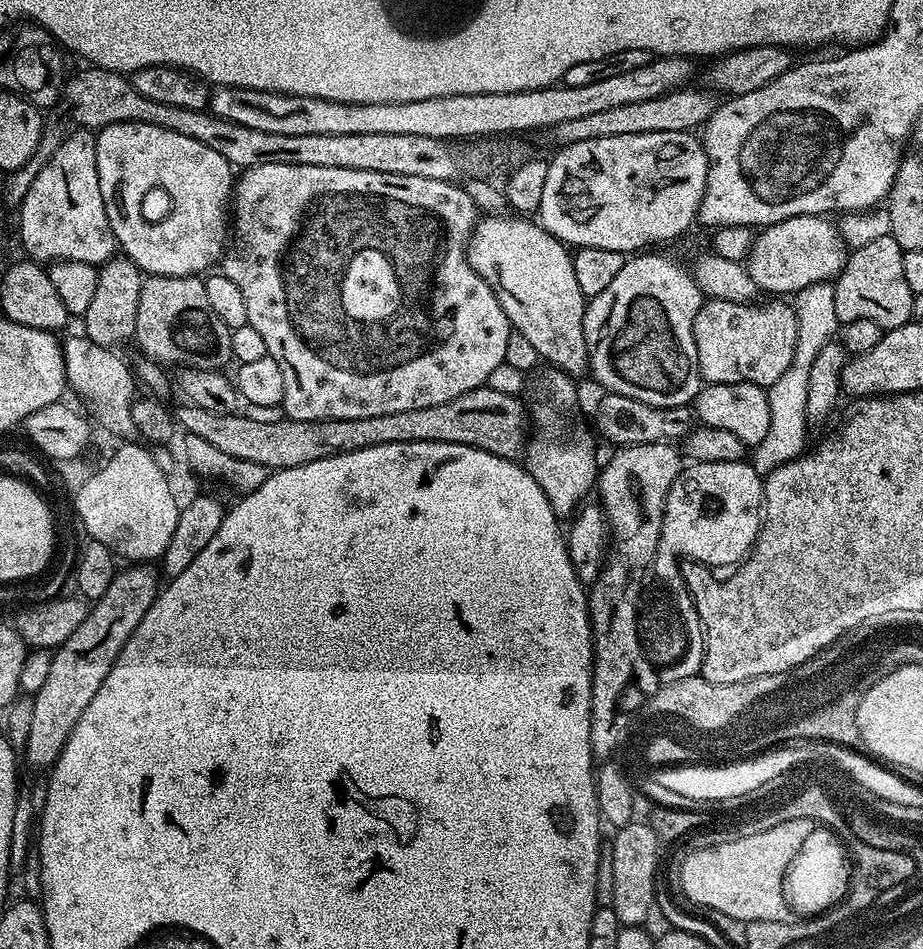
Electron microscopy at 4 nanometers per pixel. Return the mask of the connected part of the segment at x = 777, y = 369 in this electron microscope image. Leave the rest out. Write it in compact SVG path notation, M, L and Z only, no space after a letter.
M708 298L700 305L694 318L694 346L698 350L700 378L704 384L750 382L767 386L786 374L786 366L790 366L794 358L794 346L798 342L798 318L791 303L783 304L780 298L773 300L776 300L773 304L743 304Z

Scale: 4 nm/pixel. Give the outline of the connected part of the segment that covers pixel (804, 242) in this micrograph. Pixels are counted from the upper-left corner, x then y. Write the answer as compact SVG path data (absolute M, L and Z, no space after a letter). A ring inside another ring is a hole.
M827 215L795 216L786 218L777 224L769 224L764 232L755 237L747 259L746 267L750 278L754 278L761 293L795 294L811 284L823 284L835 281L850 251L844 243L844 236L835 223L831 224Z

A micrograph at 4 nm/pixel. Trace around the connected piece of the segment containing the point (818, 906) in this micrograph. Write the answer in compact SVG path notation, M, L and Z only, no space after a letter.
M810 820L810 832L802 838L796 848L794 864L784 888L788 902L792 896L794 906L798 906L798 914L807 913L809 910L812 914L822 914L822 906L828 908L828 902L834 902L834 898L843 901L848 892L849 857L846 855L845 845L836 841L835 834L827 828L828 826L824 822L814 826L814 820Z

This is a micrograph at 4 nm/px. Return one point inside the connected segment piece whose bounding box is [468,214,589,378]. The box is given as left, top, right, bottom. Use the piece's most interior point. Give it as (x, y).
(531, 272)

